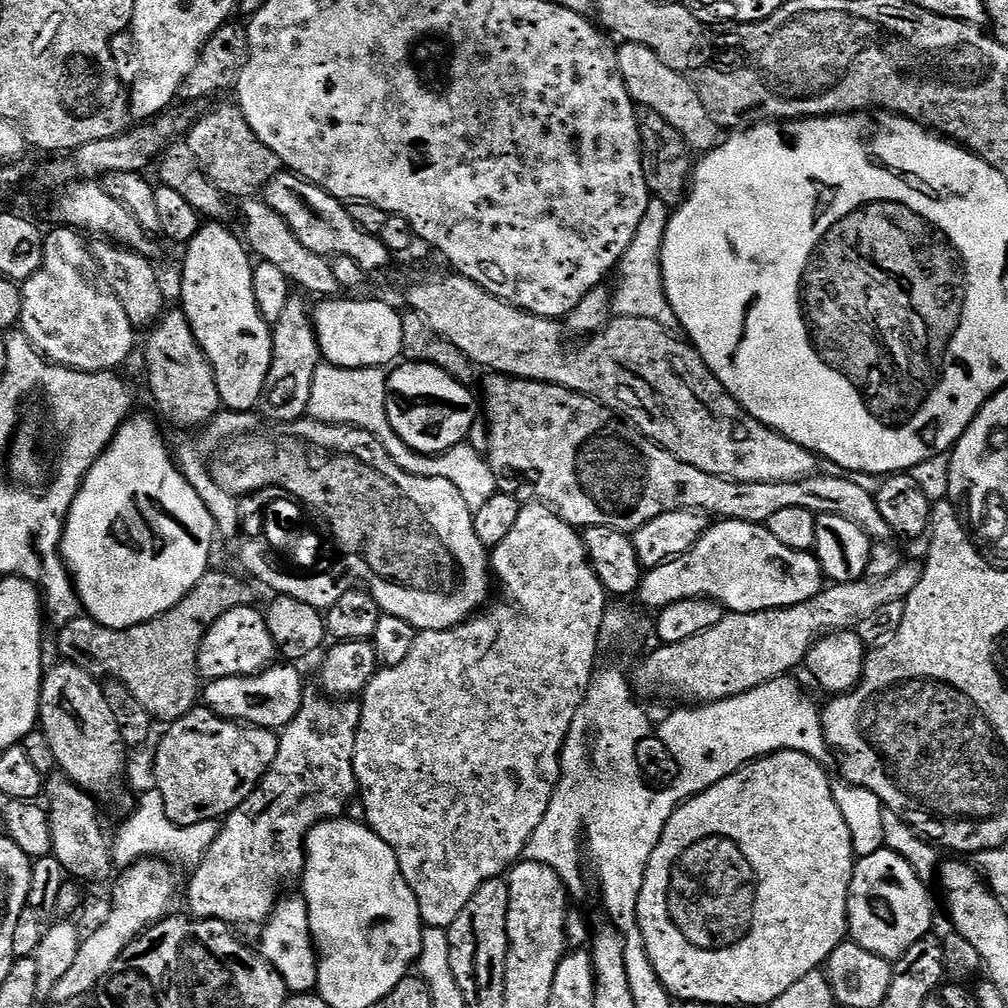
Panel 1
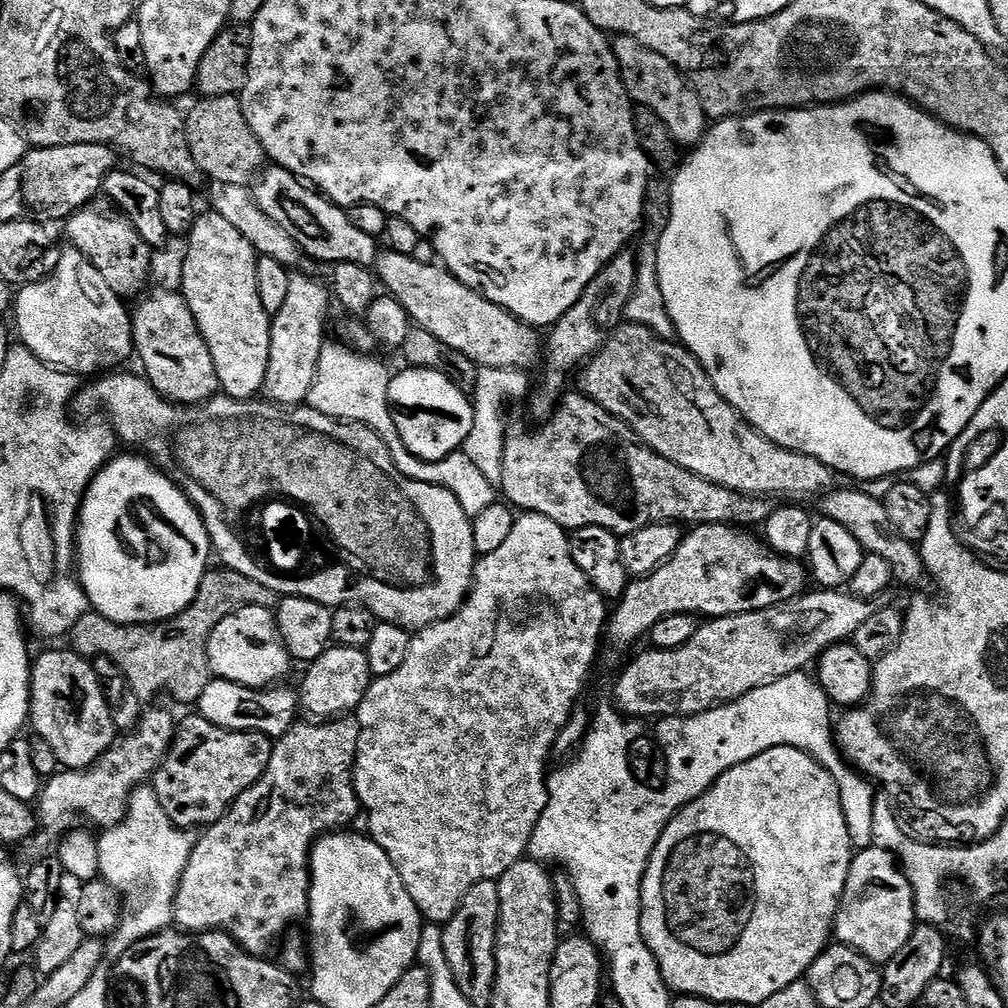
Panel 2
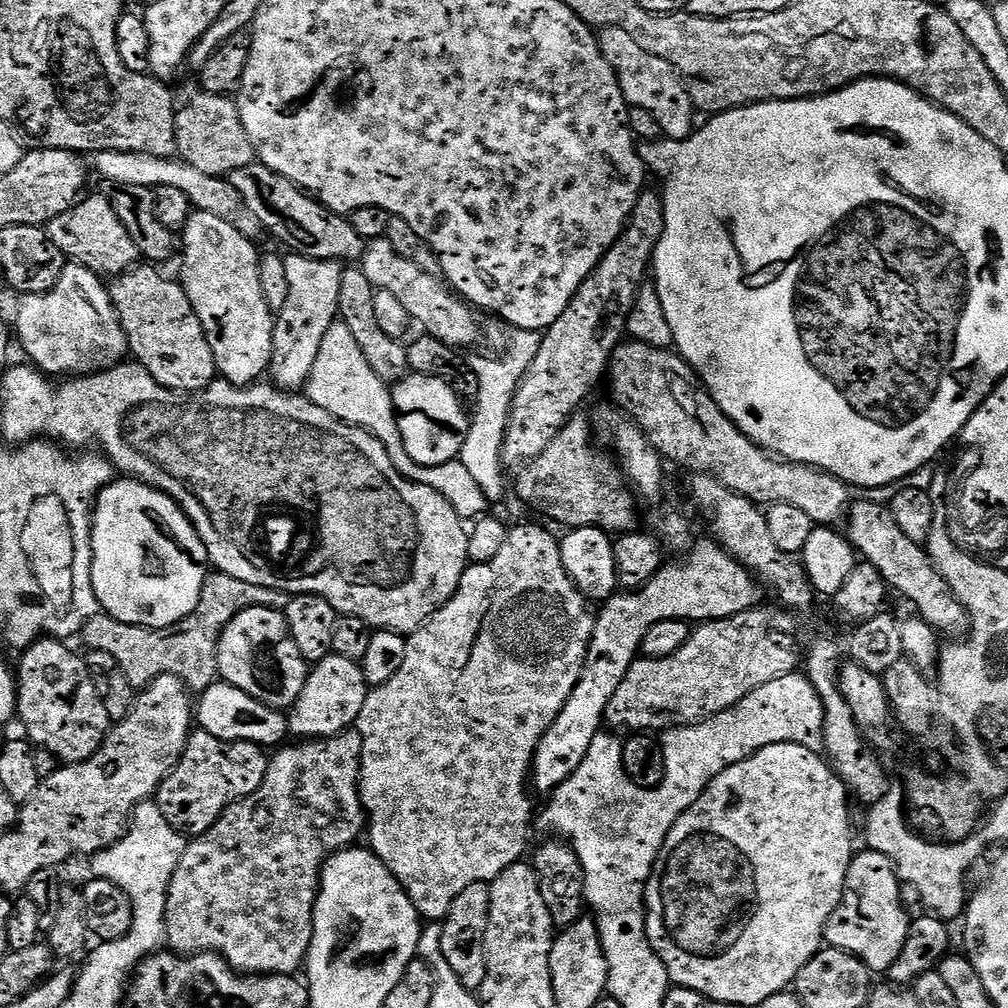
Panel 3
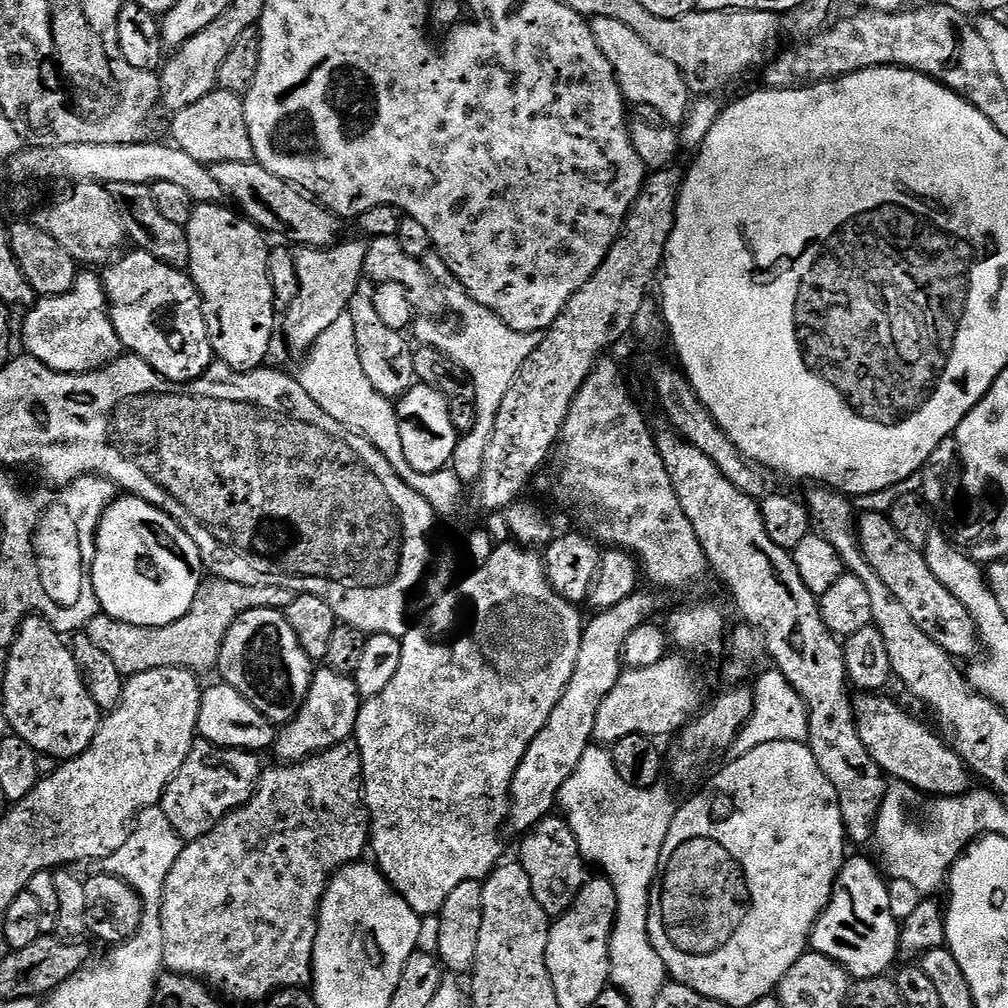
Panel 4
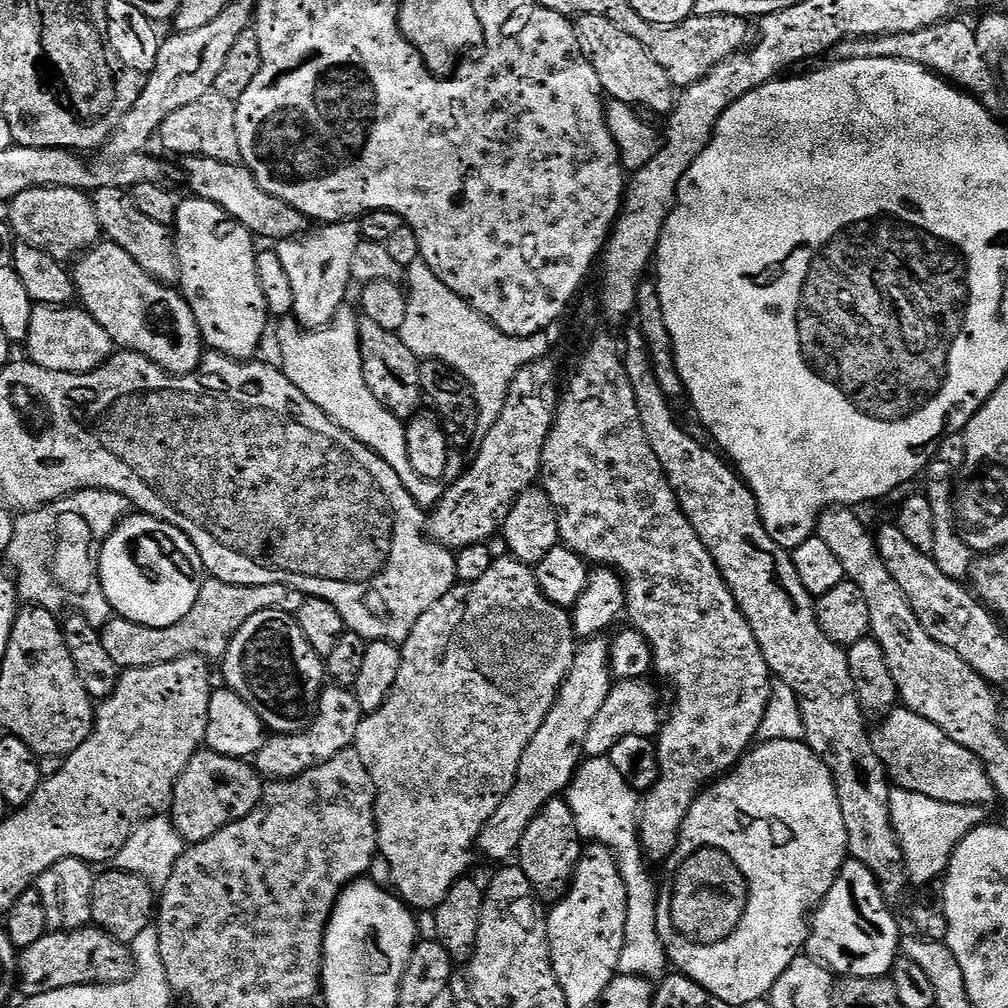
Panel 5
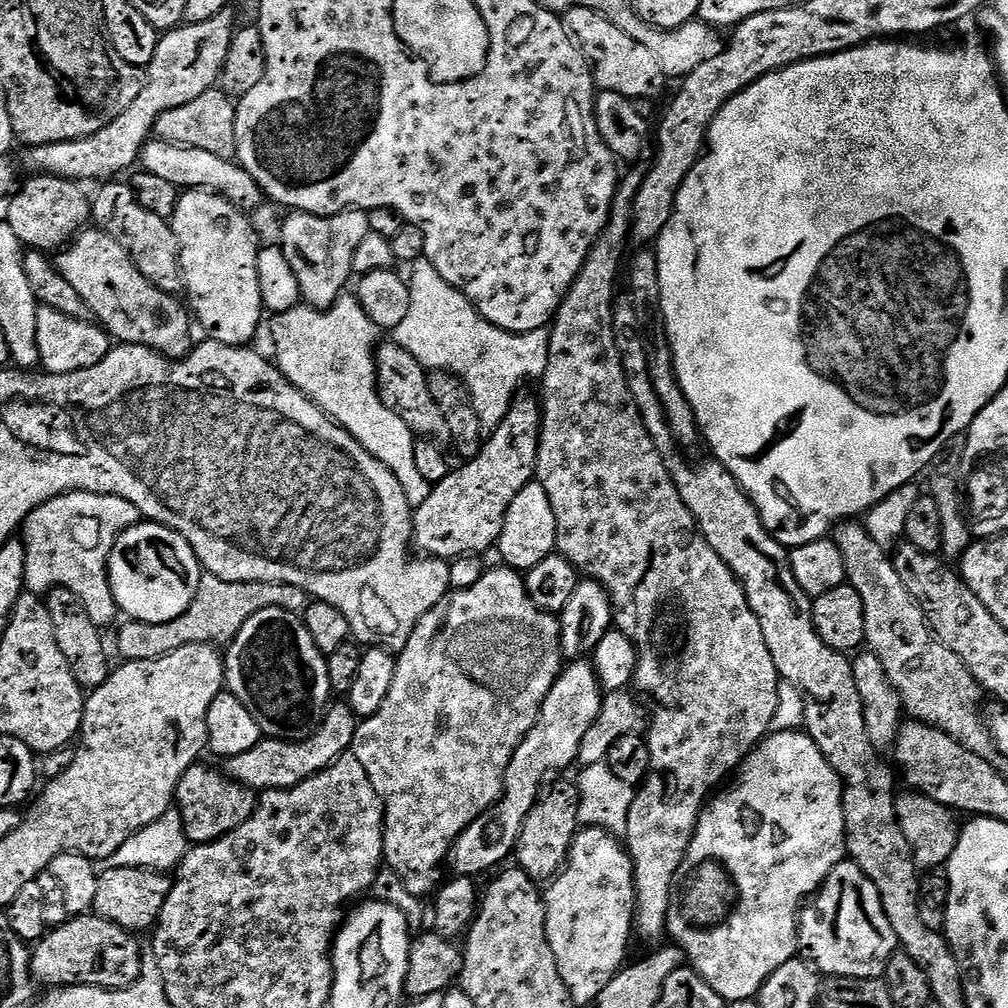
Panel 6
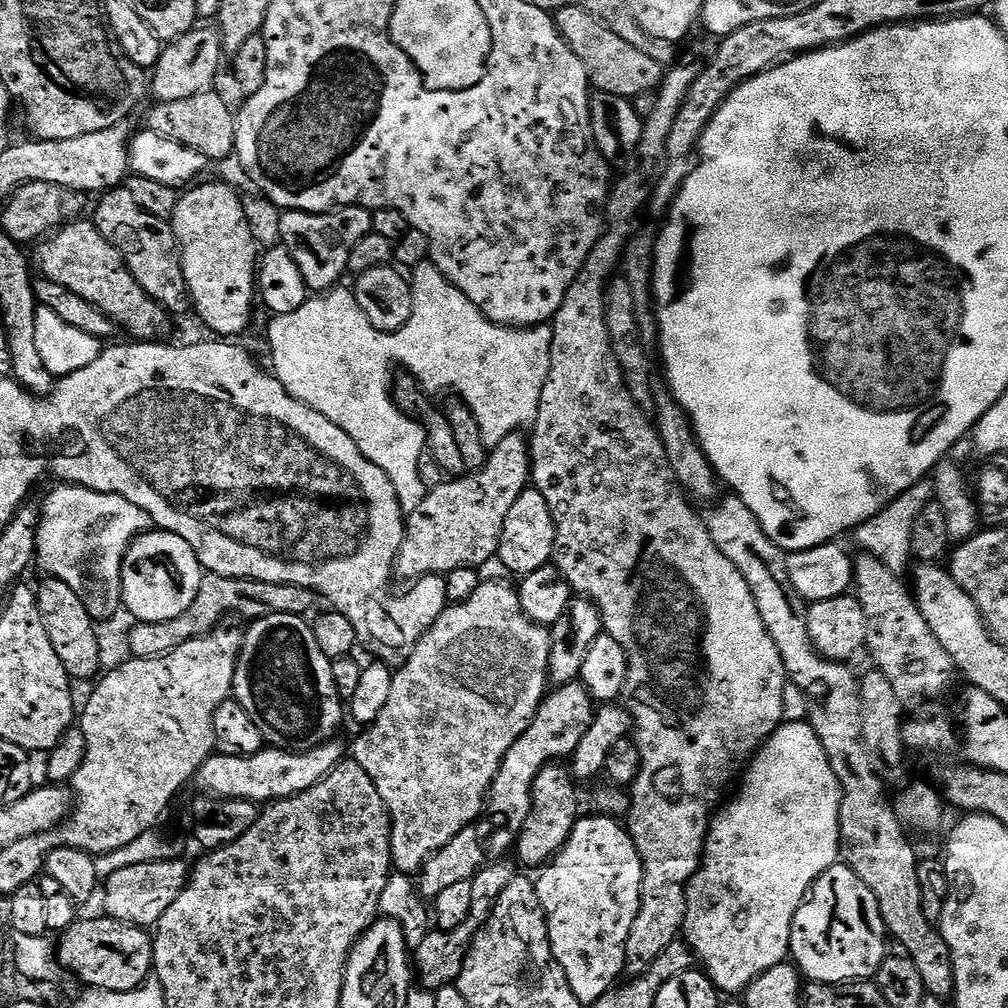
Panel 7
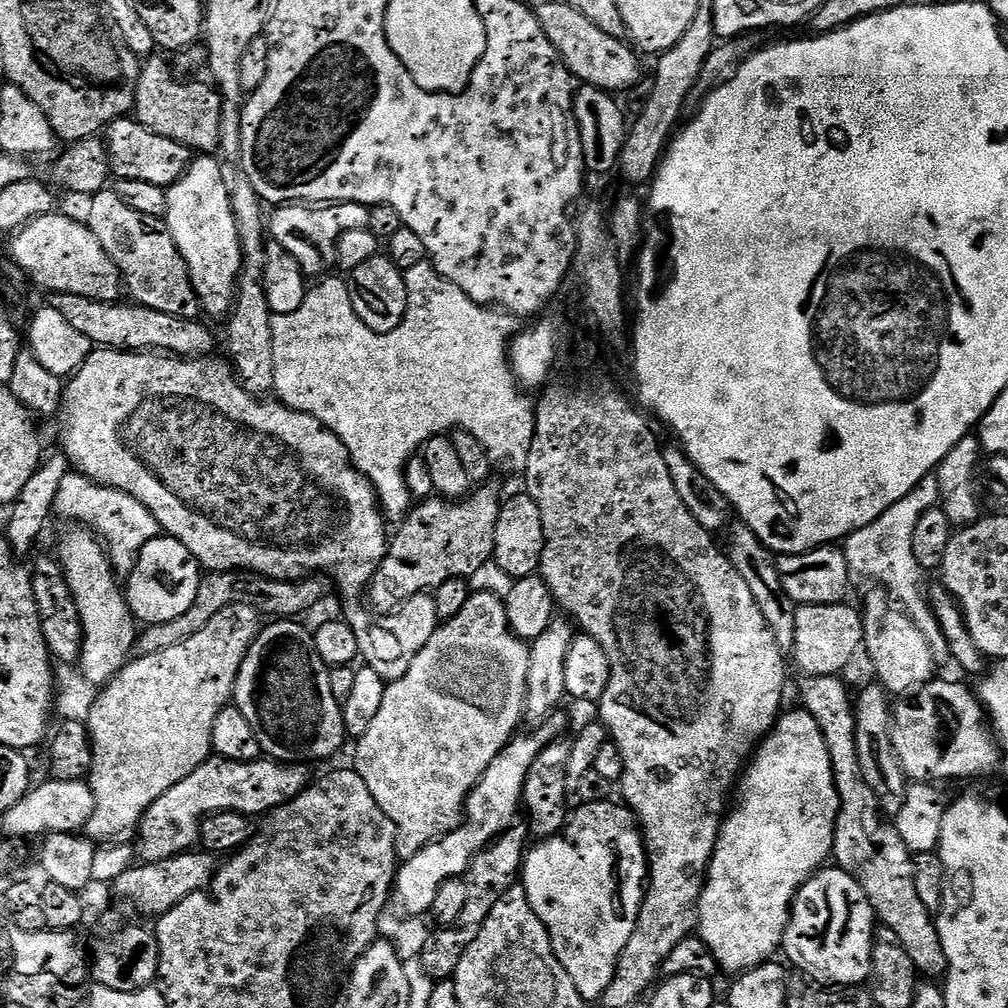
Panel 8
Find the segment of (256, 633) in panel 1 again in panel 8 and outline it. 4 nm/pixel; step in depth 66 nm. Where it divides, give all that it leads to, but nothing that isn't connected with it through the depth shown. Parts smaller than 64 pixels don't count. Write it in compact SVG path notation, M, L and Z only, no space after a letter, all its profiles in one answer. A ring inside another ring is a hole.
M276 618L271 621L273 624L265 623L261 627L259 634L252 639L250 650L246 650L246 658L242 662L242 666L238 670L238 678L236 679L236 691L234 693L234 704L242 710L242 714L246 714L246 722L250 722L250 726L254 730L254 734L258 738L258 746L261 753L267 759L276 760L279 764L299 764L301 766L312 766L315 760L328 760L346 741L346 733L344 730L344 710L339 702L334 698L334 693L330 691L330 669L327 664L322 662L322 658L318 658L318 654L312 645L312 638L309 629L304 629L300 622L292 618Z

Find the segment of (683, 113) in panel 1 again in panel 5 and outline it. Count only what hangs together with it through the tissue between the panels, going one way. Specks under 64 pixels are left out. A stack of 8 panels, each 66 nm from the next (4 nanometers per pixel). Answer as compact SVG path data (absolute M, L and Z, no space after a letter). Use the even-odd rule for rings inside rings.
M598 14L576 16L574 23L578 46L594 66L601 89L611 99L621 100L622 103L631 106L649 108L657 114L672 111L676 104L677 89L666 74L666 70L662 70L662 66L654 62L654 58L646 50L646 46L638 42L638 38L626 34L626 30L618 30L618 26L610 22L610 18L602 18Z

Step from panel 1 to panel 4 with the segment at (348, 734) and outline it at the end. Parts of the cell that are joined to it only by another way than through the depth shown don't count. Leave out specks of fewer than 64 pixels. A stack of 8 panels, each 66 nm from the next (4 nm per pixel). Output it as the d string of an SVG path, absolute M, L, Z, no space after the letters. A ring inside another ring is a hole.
M355 739L342 742L338 746L330 746L330 750L325 752L319 752L313 756L307 756L305 760L297 760L289 763L287 766L276 766L280 768L268 768L265 767L260 774L260 784L256 787L256 793L248 799L248 803L243 804L240 808L235 808L234 811L228 813L227 816L218 821L214 826L214 830L210 830L206 834L202 834L202 838L197 840L187 841L182 850L182 854L178 854L178 862L174 862L174 866L170 866L170 874L166 878L166 890L162 894L162 910L160 911L160 917L162 918L162 934L164 935L164 968L169 973L178 976L194 976L197 980L203 980L207 982L213 989L225 992L232 1000L245 1000L248 1004L256 1004L267 1001L271 997L272 993L280 991L281 988L299 988L307 985L312 978L312 959L314 958L314 942L316 941L316 935L320 929L320 904L324 901L324 892L328 888L329 882L332 877L340 871L341 868L345 868L348 864L355 864L361 859L360 856L363 852L367 853L370 848L370 833L372 831L372 818L368 815L368 807L364 805L364 775L362 774L362 758L360 757L360 751L356 745Z

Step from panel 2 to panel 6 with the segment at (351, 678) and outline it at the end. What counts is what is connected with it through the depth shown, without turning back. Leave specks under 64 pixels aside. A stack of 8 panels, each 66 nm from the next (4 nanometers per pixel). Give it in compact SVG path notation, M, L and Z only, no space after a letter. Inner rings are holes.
M347 702L333 703L325 714L320 729L313 736L299 742L261 739L260 744L254 746L254 750L246 754L227 757L222 764L223 771L231 780L245 784L247 788L257 793L293 788L298 786L298 782L306 782L306 778L329 768L337 758L351 749L357 723L358 717Z

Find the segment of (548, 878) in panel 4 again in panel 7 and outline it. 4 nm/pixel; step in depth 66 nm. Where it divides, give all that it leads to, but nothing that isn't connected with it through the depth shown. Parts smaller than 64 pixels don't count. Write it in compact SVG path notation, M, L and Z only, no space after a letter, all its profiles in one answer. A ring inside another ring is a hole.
M560 762L548 764L534 778L530 814L526 814L526 822L520 828L520 837L514 845L514 856L526 867L536 870L547 864L572 833L582 812L575 786L577 787L569 769Z

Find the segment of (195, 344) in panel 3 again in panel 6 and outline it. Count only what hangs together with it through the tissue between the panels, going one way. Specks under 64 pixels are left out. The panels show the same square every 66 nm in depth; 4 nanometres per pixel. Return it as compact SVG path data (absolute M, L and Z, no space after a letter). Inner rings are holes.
M85 227L71 243L59 249L54 263L62 278L74 286L78 298L86 302L95 323L113 341L146 346L170 360L182 360L192 351L194 320L189 309L181 301L180 305L175 295L158 290L134 266L130 254L99 228Z

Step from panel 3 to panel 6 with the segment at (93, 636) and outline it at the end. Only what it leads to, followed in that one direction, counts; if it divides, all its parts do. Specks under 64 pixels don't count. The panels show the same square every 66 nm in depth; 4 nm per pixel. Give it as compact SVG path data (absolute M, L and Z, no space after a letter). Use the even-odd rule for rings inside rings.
M201 575L200 585L196 597L190 606L178 618L170 622L142 622L141 620L128 620L119 625L120 633L116 636L116 648L124 655L125 661L153 660L162 658L174 650L182 650L182 646L195 644L211 644L213 646L227 646L246 626L246 622L258 610L277 608L297 614L303 613L308 607L310 597L307 592L298 586L289 584L275 584L274 582L226 582L217 576Z

